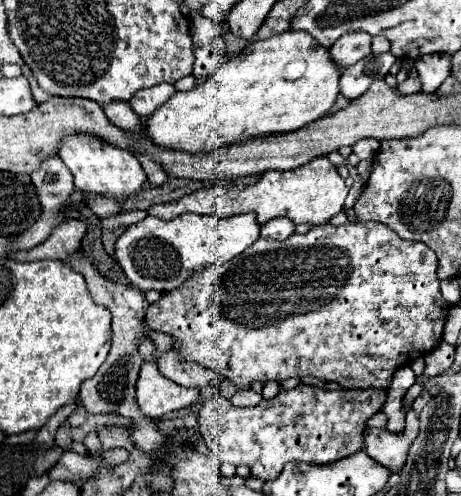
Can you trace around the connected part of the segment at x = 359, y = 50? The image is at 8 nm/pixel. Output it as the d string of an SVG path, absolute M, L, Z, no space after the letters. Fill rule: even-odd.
M346 32L336 40L336 44L332 44L330 54L340 68L348 68L372 52L370 42L372 36L366 32Z

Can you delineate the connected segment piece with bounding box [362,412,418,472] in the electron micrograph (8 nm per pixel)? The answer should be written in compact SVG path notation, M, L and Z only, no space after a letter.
M406 412L404 432L390 432L386 428L366 428L364 430L364 452L372 456L378 464L390 468L392 472L400 470L406 464L408 448L418 432L418 416Z

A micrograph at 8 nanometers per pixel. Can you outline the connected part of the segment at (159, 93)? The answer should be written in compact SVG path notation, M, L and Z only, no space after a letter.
M158 84L158 86L152 86L152 88L146 88L146 90L140 90L136 92L128 104L132 106L132 110L140 116L140 118L148 118L152 116L172 94L174 94L174 86L172 84Z

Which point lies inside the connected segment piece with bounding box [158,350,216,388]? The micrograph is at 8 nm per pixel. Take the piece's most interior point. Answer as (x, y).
(190, 374)

